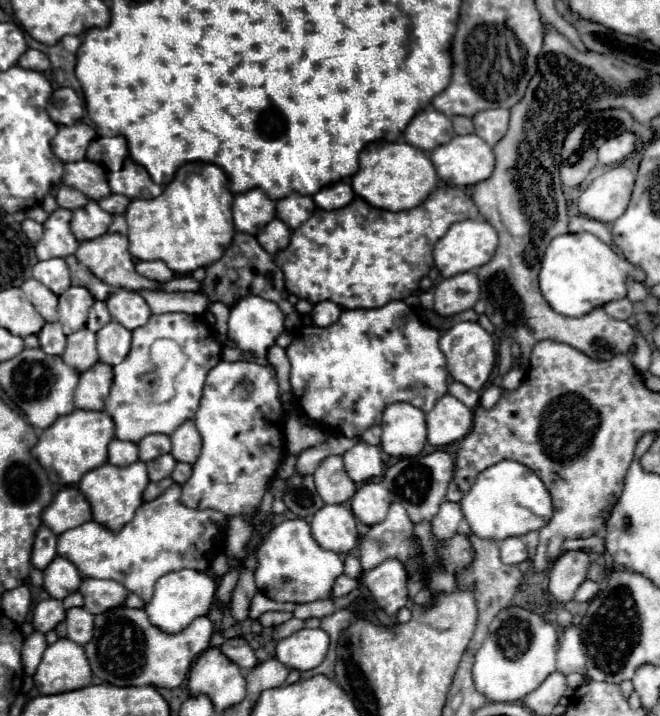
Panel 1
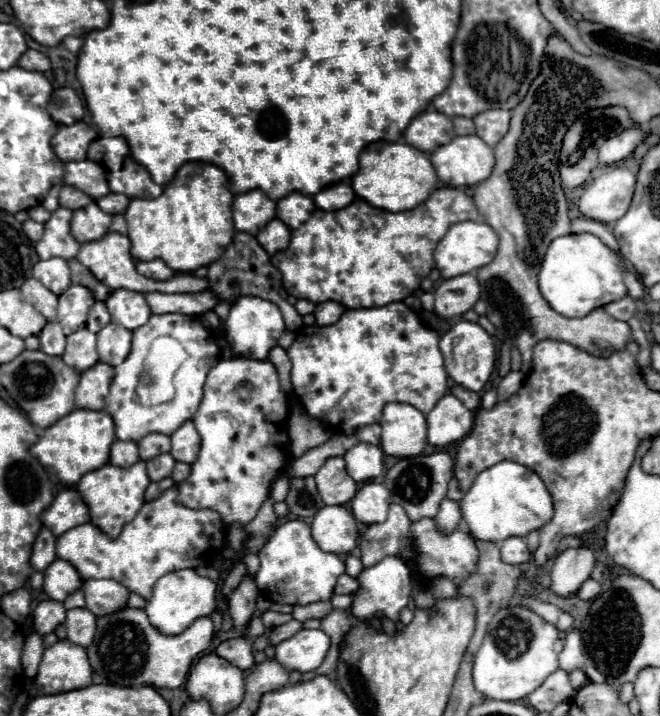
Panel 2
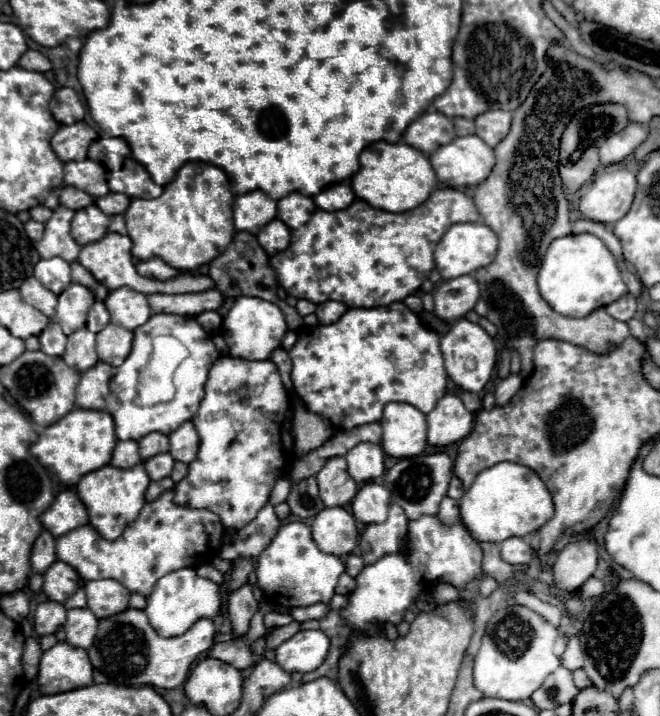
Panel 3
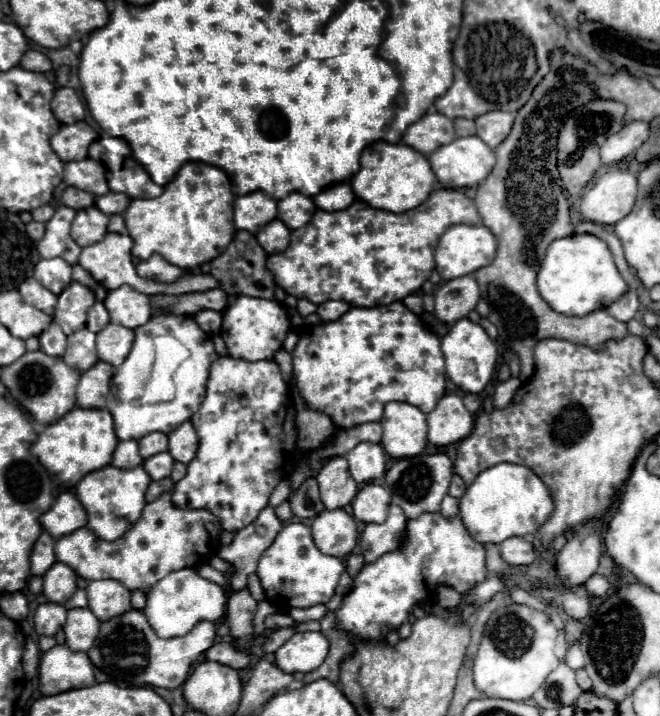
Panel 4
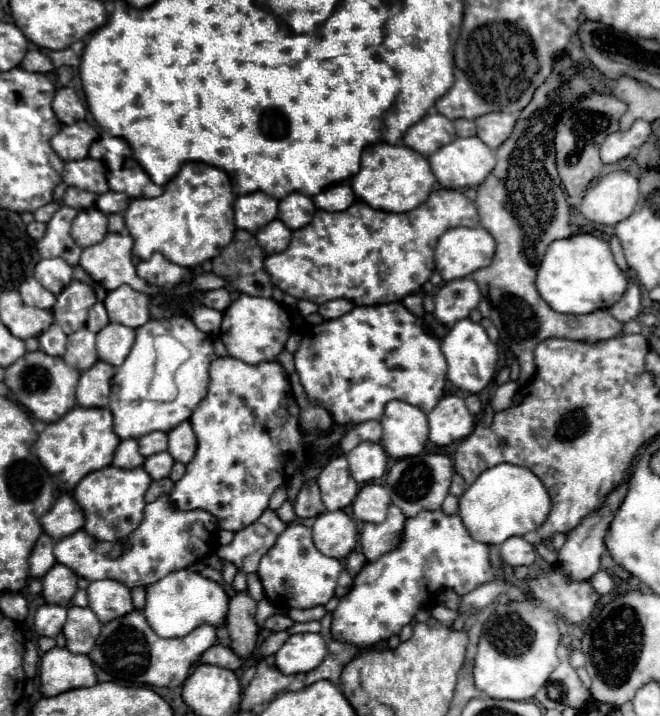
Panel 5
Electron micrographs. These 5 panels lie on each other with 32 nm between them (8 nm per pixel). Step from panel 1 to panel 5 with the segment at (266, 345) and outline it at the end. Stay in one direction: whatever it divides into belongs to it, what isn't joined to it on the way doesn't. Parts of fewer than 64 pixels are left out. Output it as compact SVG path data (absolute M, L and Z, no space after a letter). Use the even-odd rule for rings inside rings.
M240 294L226 310L220 330L220 340L224 342L232 358L244 360L246 364L260 364L268 360L278 360L280 352L286 346L286 340L292 330L292 320L288 310L272 298L256 298Z

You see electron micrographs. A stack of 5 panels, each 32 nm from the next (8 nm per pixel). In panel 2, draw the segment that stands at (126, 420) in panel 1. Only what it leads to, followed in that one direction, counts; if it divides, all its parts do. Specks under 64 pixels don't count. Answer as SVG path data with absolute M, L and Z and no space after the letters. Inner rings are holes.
M152 314L148 324L140 326L134 330L132 336L132 350L128 354L128 358L116 366L116 374L114 380L110 384L110 394L106 400L106 412L112 416L114 426L116 426L116 438L118 440L132 440L138 442L140 438L152 434L152 432L160 432L160 434L172 434L176 428L180 428L180 424L184 424L184 420L192 420L200 400L202 400L202 386L206 382L206 374L208 370L214 366L214 362L220 358L220 348L214 342L214 336L202 326L202 322L196 316L186 316L186 314ZM158 336L172 336L178 338L178 342L186 348L188 358L186 362L180 366L180 370L176 372L174 378L174 388L176 388L176 396L174 400L140 400L138 388L142 384L142 380L146 378L144 374L144 366L146 366L146 356L150 352L152 340Z

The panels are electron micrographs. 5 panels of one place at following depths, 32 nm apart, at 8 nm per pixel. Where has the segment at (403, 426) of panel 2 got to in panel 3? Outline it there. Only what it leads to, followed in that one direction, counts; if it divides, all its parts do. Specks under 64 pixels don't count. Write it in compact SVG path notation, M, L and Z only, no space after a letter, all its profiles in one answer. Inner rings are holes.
M390 402L384 408L382 448L388 456L418 456L426 448L426 416L412 404Z

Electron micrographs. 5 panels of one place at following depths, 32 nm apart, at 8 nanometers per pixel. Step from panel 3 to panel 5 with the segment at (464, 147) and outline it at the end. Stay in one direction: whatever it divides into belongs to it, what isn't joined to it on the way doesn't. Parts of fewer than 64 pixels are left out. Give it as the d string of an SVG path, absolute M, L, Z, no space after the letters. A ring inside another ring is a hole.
M476 136L456 138L430 158L430 168L442 188L476 188L496 166L494 152Z

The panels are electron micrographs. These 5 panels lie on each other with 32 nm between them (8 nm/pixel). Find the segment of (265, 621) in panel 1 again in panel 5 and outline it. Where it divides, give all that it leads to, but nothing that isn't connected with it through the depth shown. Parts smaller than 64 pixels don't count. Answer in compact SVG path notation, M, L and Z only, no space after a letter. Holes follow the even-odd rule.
M274 614L274 616L270 616L270 618L266 620L264 628L272 630L272 632L280 632L280 630L288 630L292 624L294 624L294 622L292 622L286 614Z

